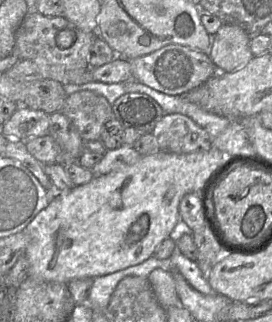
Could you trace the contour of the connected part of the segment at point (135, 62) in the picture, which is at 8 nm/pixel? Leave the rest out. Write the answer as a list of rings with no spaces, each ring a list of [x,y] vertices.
[[[178,44],[167,45],[130,61],[132,79],[170,96],[184,95],[201,86],[219,71],[209,54]]]

